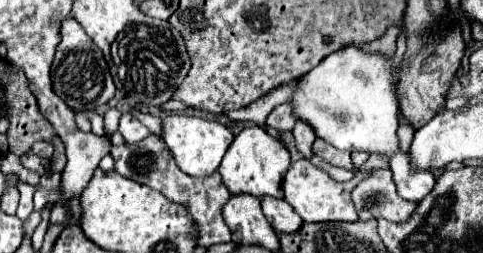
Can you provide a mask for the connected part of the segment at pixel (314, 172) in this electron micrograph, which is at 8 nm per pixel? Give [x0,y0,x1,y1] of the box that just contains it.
[282,159,366,223]

